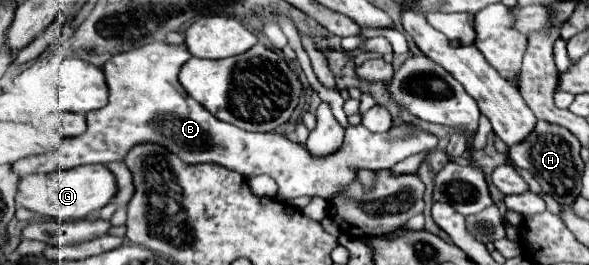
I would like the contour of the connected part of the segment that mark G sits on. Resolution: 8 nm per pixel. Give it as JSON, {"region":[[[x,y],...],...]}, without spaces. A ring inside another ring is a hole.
{"region":[[[102,164],[92,166],[78,166],[70,170],[58,170],[50,174],[30,174],[18,182],[16,204],[38,212],[42,216],[50,216],[56,220],[76,220],[84,218],[92,210],[100,210],[112,200],[114,194],[114,176]]]}

